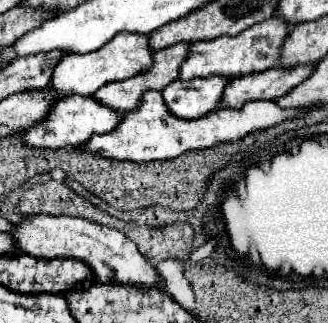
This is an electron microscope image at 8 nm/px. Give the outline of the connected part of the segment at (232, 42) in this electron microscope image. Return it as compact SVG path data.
M273 16L265 22L259 22L257 26L251 26L249 30L241 32L239 36L221 36L217 40L207 42L193 42L189 46L189 58L181 66L181 80L191 78L205 78L211 74L223 74L223 76L245 76L251 72L263 72L279 64L281 46L285 36L289 34L287 22L279 16Z

